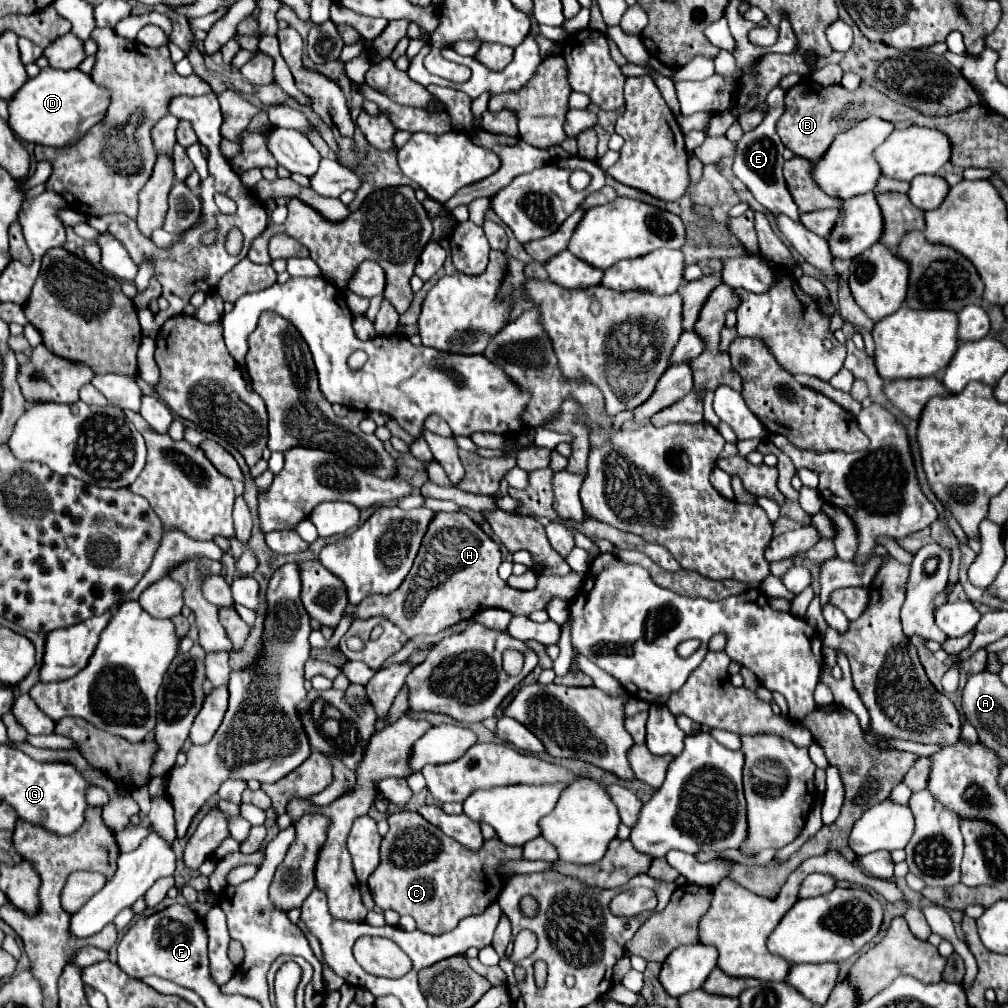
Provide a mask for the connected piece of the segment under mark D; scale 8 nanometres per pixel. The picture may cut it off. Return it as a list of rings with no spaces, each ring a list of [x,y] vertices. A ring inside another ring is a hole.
[[[45,68],[39,76],[29,78],[23,88],[9,102],[9,126],[25,142],[45,146],[71,146],[85,136],[91,126],[99,124],[107,114],[111,92],[95,84],[89,74],[81,70],[55,70]]]

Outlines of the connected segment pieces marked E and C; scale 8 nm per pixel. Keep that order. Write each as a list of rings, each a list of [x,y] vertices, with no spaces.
[[[773,88],[769,94],[767,94],[767,104],[769,104],[769,114],[765,116],[765,120],[751,132],[743,134],[743,138],[737,142],[737,156],[735,156],[735,164],[733,164],[733,170],[735,170],[735,176],[751,190],[751,194],[773,214],[773,216],[779,216],[779,214],[785,214],[789,216],[791,220],[795,222],[801,222],[799,216],[799,208],[797,204],[793,202],[789,190],[787,190],[787,182],[783,178],[783,156],[781,152],[785,150],[781,138],[777,136],[775,132],[775,124],[777,120],[781,118],[781,114],[785,112],[785,104],[783,104],[783,98],[785,98],[785,90],[783,88]]]
[[[401,810],[391,814],[387,822],[389,822],[389,832],[381,842],[381,864],[369,878],[371,896],[381,910],[395,910],[399,914],[413,916],[417,928],[427,934],[449,932],[453,930],[453,926],[459,924],[459,920],[481,914],[489,904],[493,904],[499,898],[499,892],[503,890],[503,876],[499,874],[499,866],[507,860],[523,860],[523,848],[507,846],[497,836],[485,840],[481,850],[473,852],[461,846],[459,842],[455,842],[453,838],[445,836],[439,828],[429,824],[417,812]]]

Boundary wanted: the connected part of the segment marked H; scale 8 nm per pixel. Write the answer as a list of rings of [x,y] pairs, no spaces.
[[[437,512],[431,522],[403,584],[389,596],[371,594],[359,606],[349,606],[347,612],[353,612],[355,618],[387,616],[409,638],[419,634],[435,636],[461,620],[473,618],[481,608],[503,608],[515,616],[529,616],[535,610],[543,610],[553,596],[569,600],[583,586],[585,576],[571,572],[567,576],[539,576],[537,588],[529,592],[515,590],[497,574],[501,564],[499,546],[465,512]]]

